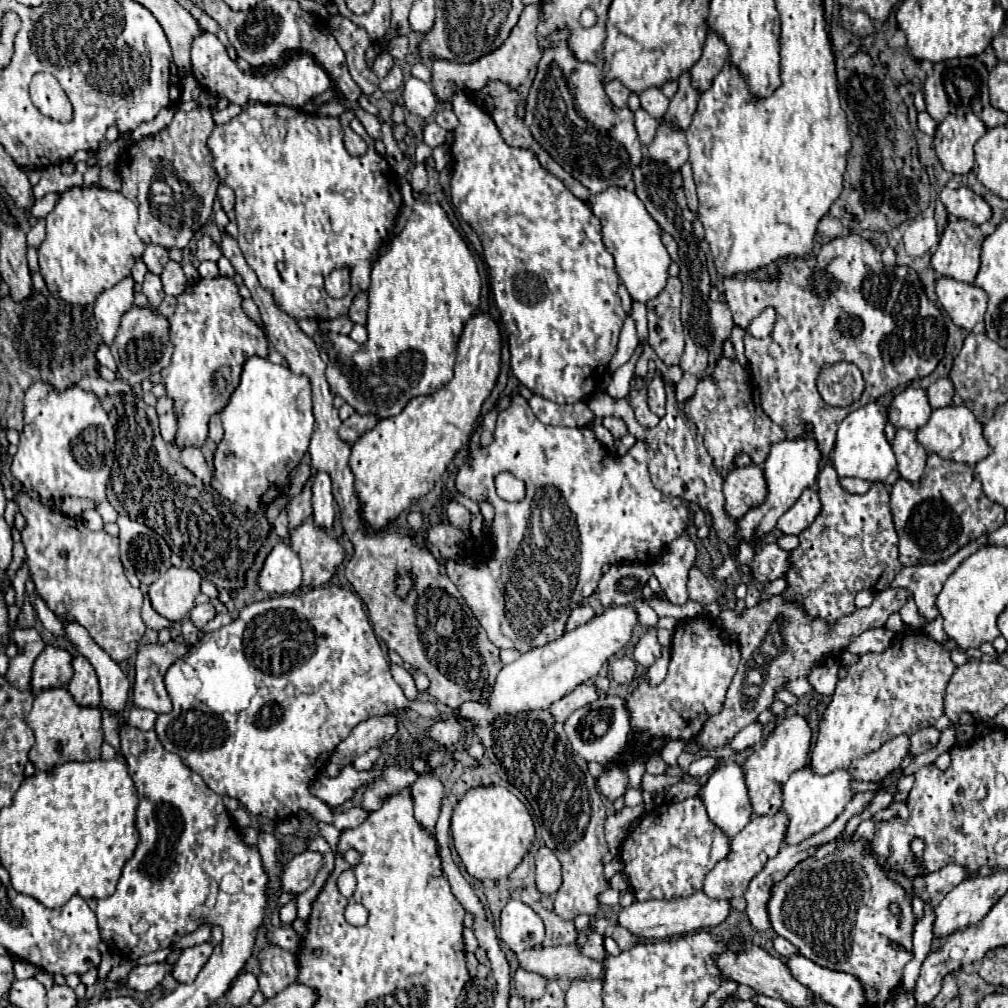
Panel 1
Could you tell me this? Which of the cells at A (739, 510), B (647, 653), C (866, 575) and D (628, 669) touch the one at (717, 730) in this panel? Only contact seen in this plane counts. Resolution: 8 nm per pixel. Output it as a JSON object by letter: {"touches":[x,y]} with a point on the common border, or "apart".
{"A":"apart","B":"apart","C":{"touches":[812,616]},"D":"apart"}

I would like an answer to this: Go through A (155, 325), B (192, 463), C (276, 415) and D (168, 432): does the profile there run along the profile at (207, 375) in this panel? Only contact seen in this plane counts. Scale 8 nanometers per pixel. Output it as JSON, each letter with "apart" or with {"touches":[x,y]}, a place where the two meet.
{"A":{"touches":[170,345]},"B":{"touches":[188,446]},"C":{"touches":[240,378]},"D":{"touches":[176,426]}}

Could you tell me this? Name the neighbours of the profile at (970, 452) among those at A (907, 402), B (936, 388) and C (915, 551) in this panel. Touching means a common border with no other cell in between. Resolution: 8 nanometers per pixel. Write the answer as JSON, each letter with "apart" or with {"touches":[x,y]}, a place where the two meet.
{"A":{"touches":[926,422]},"B":{"touches":[942,406]},"C":{"touches":[951,460]}}

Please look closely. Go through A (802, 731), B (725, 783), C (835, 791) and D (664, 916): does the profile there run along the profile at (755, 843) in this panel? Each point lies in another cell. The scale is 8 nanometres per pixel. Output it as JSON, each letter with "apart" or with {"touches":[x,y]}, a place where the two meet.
{"A":{"touches":[766,814]},"B":{"touches":[743,827]},"C":{"touches":[787,825]},"D":{"touches":[714,897]}}

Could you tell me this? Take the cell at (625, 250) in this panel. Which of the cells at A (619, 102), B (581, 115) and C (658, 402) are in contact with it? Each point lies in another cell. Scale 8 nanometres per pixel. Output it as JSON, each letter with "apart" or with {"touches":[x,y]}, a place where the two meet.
{"A":"apart","B":{"touches":[615,186]},"C":"apart"}

